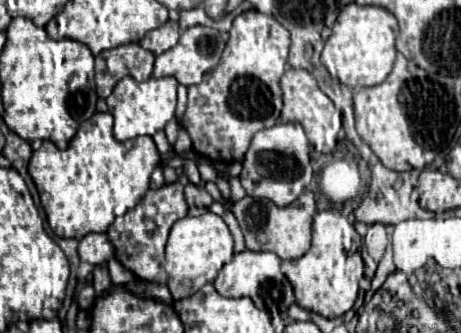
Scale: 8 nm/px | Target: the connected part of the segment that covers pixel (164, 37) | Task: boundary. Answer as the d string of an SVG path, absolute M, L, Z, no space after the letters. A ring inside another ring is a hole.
M175 18L167 20L161 28L155 28L151 32L145 34L145 38L139 42L143 48L151 50L155 56L163 54L165 50L173 48L179 40L179 34L181 34L181 28L179 28L179 22Z

